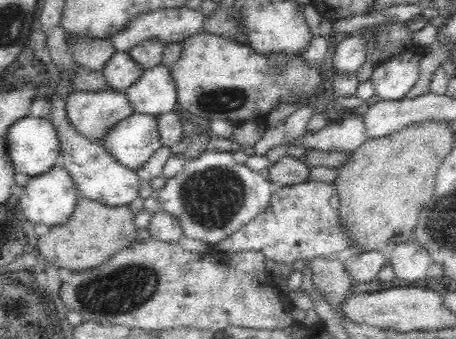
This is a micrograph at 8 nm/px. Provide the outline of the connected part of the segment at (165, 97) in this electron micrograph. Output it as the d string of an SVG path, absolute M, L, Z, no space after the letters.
M159 64L146 69L144 75L124 91L134 112L158 116L178 109L176 81L168 65Z

